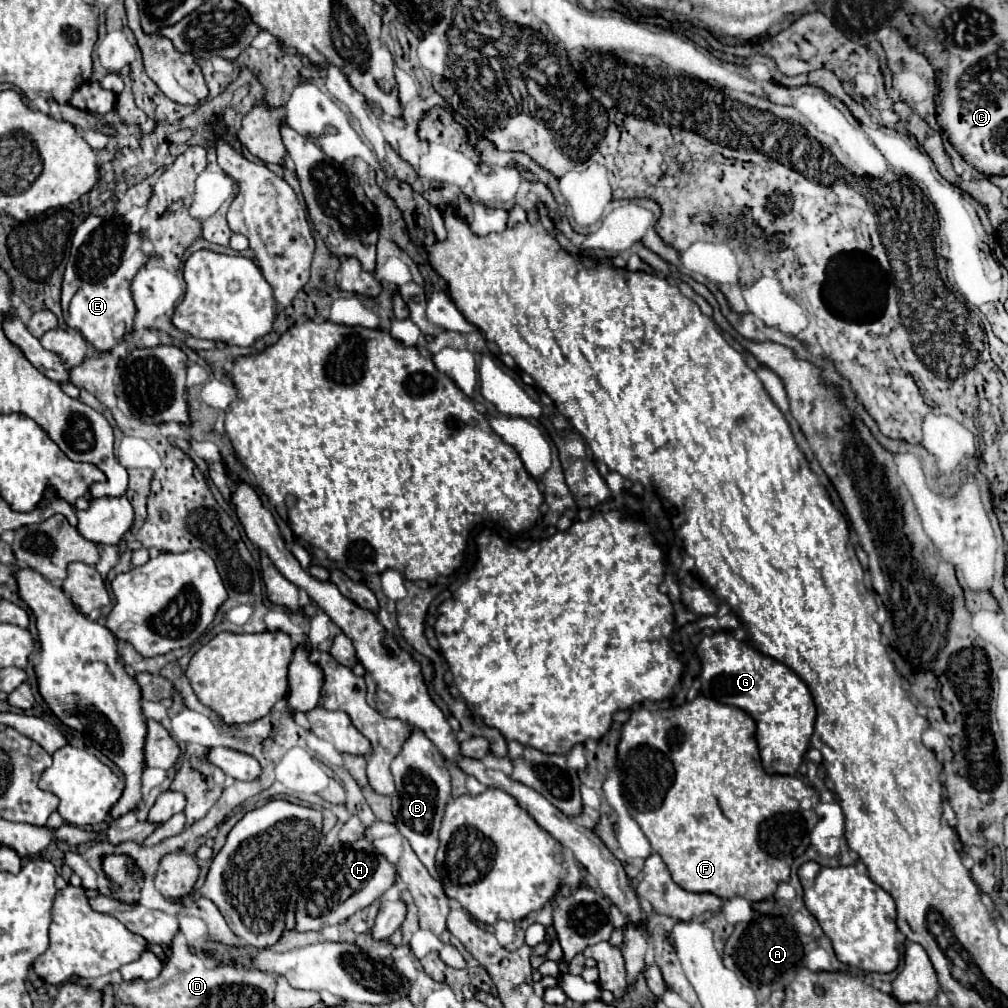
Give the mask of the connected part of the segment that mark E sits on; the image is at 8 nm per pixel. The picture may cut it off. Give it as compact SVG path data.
M89 215L73 235L71 253L61 285L63 319L69 327L79 329L95 349L111 351L133 329L131 281L149 259L143 251L143 235L133 233L119 215Z

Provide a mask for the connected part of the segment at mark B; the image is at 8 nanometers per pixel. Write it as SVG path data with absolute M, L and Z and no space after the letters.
M413 731L401 753L393 759L391 771L395 777L395 795L393 799L393 815L399 827L399 833L409 841L415 855L427 867L433 879L439 879L435 867L435 853L439 847L439 827L445 815L445 805L451 797L451 777L445 767L445 759L439 749L421 733Z

